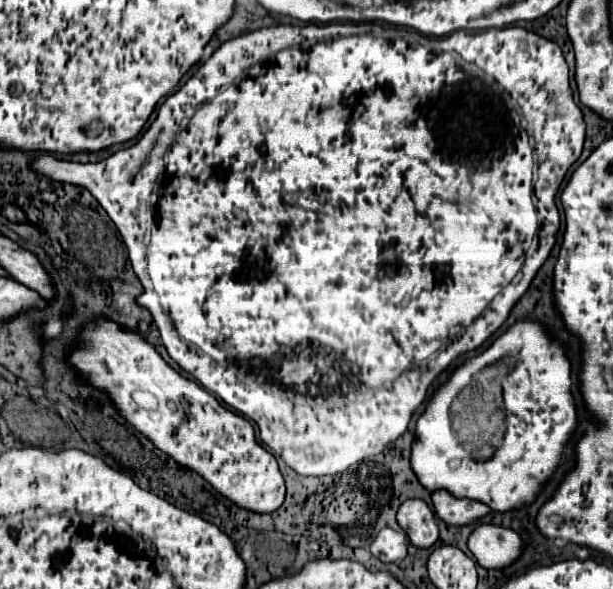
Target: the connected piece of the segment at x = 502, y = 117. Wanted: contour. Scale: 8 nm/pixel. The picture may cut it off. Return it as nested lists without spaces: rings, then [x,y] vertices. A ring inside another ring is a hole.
[[[330,23],[324,27],[274,25],[228,39],[174,95],[160,105],[156,121],[160,121],[160,143],[156,141],[140,171],[128,173],[128,193],[124,199],[122,195],[116,197],[110,189],[96,187],[102,183],[114,183],[122,175],[112,173],[112,169],[98,171],[94,169],[94,163],[82,165],[60,161],[46,153],[36,155],[30,161],[30,167],[54,181],[86,187],[98,199],[128,247],[134,273],[144,287],[142,305],[152,313],[168,355],[186,373],[200,381],[206,391],[254,421],[258,425],[260,439],[276,455],[280,455],[288,467],[292,467],[298,475],[314,477],[342,473],[350,465],[376,457],[394,443],[402,433],[406,433],[414,411],[426,401],[428,389],[438,375],[450,369],[450,365],[466,353],[482,347],[508,321],[512,307],[528,291],[532,279],[554,247],[554,235],[560,221],[554,195],[558,193],[570,165],[580,157],[586,131],[582,109],[576,105],[570,89],[570,69],[562,49],[554,41],[522,27],[486,29],[480,31],[480,35],[456,31],[448,37],[422,37],[414,29],[374,29],[370,23]],[[336,27],[342,27],[342,35],[338,37],[330,35]],[[528,121],[538,155],[536,207],[530,197],[532,149],[524,127]],[[538,220],[542,220],[540,245],[526,261],[524,253],[538,231]],[[386,243],[396,243],[392,245],[392,267],[384,249],[390,247]],[[414,365],[416,375],[404,375],[404,371]]]

